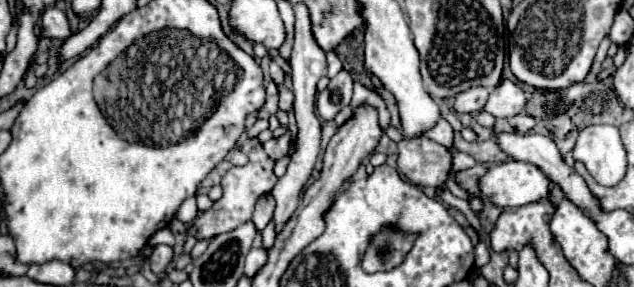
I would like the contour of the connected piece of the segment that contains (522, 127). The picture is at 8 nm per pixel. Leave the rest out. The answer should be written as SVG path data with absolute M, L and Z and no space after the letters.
M522 112L522 114L518 114L518 116L512 116L508 122L510 122L510 126L512 126L514 130L518 130L518 132L522 132L522 134L530 132L530 130L534 128L534 124L536 124L536 120L534 120L532 116L528 116L526 112Z

